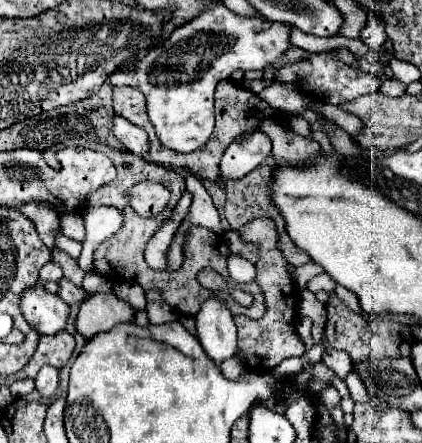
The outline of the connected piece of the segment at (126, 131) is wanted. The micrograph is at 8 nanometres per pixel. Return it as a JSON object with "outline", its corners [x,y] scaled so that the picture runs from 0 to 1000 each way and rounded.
{"outline":[[[270,262],[270,307],[294,325],[299,339],[341,352],[346,348],[346,330],[351,330],[351,312],[346,298],[327,284],[318,284],[313,275],[303,275],[289,262]]]}

